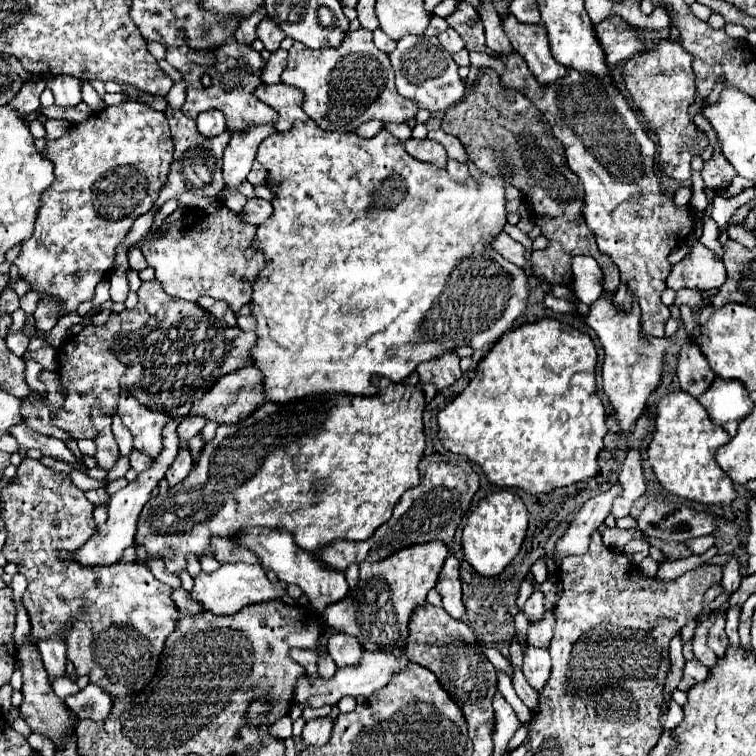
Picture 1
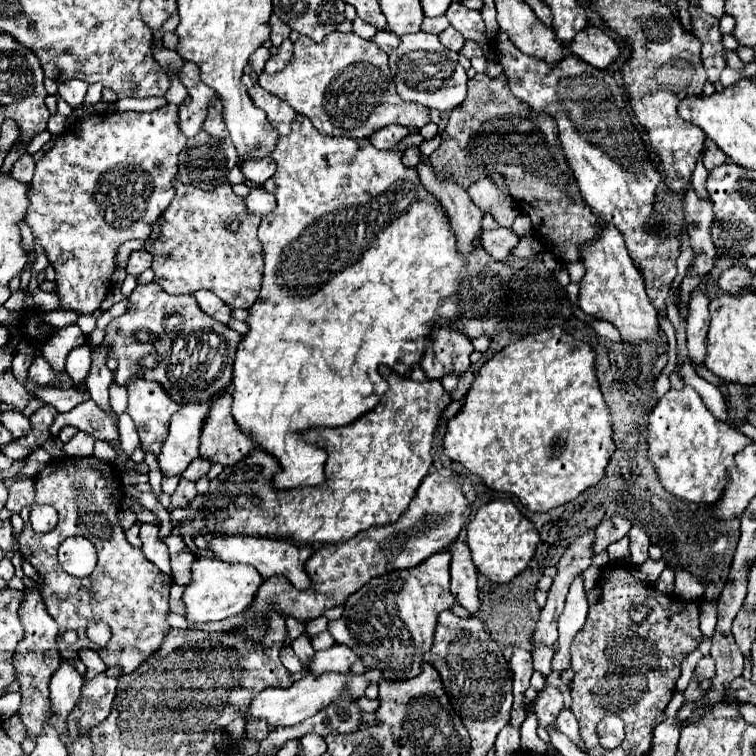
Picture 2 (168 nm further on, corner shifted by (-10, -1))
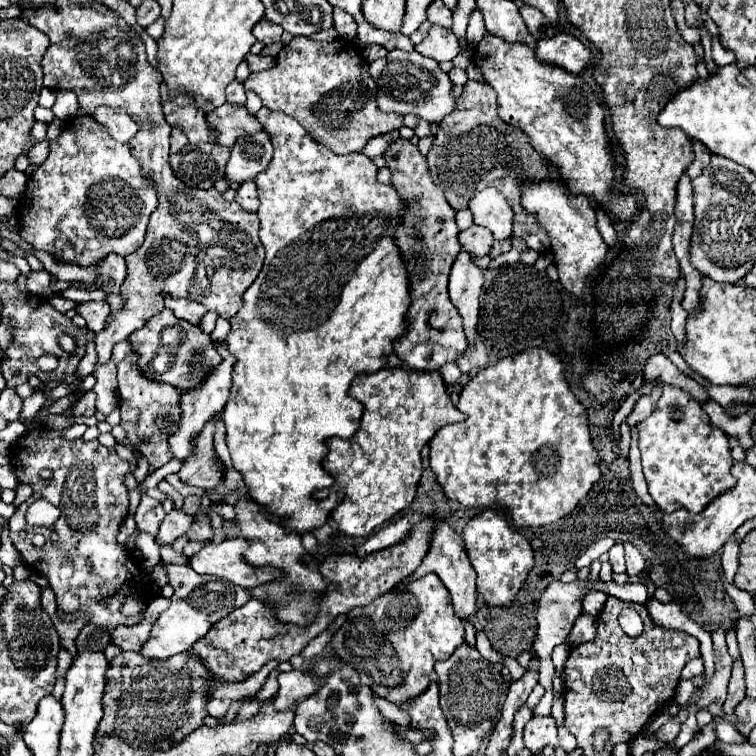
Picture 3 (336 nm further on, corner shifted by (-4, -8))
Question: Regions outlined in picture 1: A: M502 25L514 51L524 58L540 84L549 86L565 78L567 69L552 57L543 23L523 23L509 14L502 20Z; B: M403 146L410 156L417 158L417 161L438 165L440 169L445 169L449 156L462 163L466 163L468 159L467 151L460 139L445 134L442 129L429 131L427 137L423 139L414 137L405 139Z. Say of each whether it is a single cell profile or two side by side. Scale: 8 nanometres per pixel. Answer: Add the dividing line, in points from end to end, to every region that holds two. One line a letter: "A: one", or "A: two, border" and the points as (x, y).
A: one
B: two, border (426, 137), (437, 141), (449, 155)

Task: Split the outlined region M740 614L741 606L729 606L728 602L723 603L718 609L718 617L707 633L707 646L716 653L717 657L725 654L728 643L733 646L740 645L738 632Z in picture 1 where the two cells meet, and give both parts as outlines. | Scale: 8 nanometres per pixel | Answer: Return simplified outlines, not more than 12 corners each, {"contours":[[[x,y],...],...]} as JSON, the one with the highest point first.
{"contours":[[[729,603],[718,609],[718,617],[709,627],[707,646],[717,657],[725,654],[729,638],[725,615]],[[741,606],[724,613],[729,644],[740,645],[738,632]]]}

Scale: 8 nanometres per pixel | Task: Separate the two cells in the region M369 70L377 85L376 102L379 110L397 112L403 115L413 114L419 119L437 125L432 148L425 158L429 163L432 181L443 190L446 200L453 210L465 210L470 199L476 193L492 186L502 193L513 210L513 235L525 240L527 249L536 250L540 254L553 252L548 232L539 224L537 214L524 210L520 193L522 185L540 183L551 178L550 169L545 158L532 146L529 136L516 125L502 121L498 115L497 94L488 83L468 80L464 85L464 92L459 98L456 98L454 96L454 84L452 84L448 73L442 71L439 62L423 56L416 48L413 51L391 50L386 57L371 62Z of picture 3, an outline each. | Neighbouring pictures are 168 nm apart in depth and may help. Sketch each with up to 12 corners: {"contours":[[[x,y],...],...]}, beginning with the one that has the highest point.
{"contours":[[[391,50],[370,63],[379,110],[439,125],[458,106],[439,62]],[[468,80],[425,157],[455,211],[494,187],[513,235],[553,252],[522,185],[551,178],[488,83]]]}

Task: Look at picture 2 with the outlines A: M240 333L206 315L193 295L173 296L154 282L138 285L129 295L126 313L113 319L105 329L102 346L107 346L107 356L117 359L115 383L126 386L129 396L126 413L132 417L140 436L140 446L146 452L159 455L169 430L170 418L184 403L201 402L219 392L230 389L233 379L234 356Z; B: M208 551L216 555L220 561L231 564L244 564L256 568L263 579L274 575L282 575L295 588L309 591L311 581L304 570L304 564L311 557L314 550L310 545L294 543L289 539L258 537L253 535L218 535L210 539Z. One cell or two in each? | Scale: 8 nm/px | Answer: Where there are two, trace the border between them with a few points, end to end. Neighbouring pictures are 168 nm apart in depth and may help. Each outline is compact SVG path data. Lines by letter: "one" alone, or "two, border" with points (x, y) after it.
A: two, border (125, 385), (132, 377), (156, 381), (180, 406)
B: one

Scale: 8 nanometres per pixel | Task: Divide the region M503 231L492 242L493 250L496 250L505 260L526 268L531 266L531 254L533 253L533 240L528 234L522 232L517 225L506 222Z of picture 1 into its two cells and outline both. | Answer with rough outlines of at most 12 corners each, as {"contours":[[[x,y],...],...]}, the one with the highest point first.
{"contours":[[[508,222],[503,231],[526,248],[526,261],[531,266],[533,240],[517,225]],[[504,231],[492,242],[505,260],[526,268],[526,248]]]}

